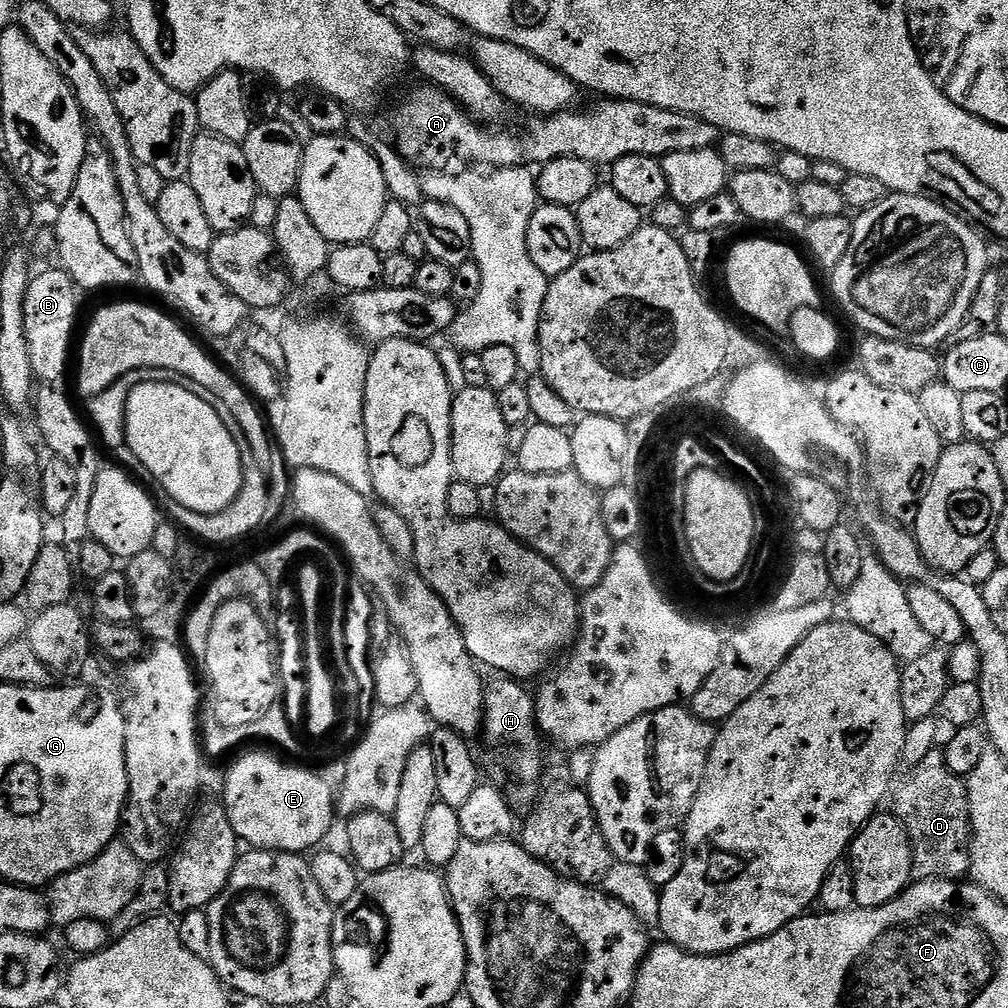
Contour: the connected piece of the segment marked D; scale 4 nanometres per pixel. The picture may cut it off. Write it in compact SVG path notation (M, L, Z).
M940 750L926 754L922 762L904 771L892 781L890 812L902 822L908 831L908 841L912 843L912 880L963 881L969 875L968 841L972 835L967 783L948 769Z

